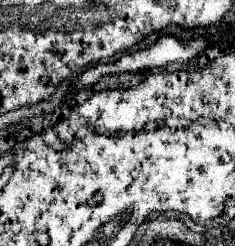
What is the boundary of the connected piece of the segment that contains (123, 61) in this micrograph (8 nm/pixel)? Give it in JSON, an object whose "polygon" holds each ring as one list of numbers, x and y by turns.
{"polygon":[[161,37,155,45,131,53,131,55,123,55,119,61,115,63,107,63,107,65,97,65,93,69,87,69,85,73,81,73,75,81,75,87,89,87,93,85,101,75,107,73,119,73,119,71,143,71,143,69,153,69,153,67,163,67,167,63,187,63,193,57,197,57,211,41,189,41,189,43,181,43,175,37]]}

